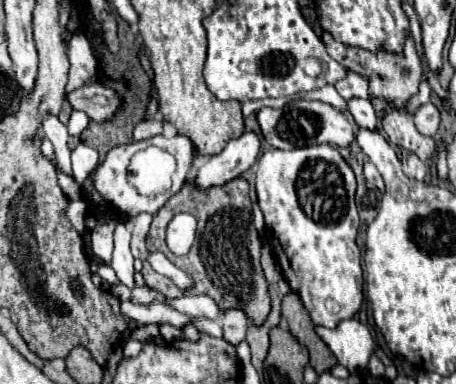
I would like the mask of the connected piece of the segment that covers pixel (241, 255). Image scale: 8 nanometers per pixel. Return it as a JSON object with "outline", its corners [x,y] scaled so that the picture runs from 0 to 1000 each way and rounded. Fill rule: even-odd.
{"outline":[[[531,461],[496,477],[496,487],[461,487],[447,497],[425,492],[421,477],[404,477],[395,503],[377,513],[338,565],[329,607],[320,622],[329,659],[360,659],[386,695],[412,706],[430,742],[417,768],[456,768],[474,784],[478,805],[491,815],[500,805],[526,805],[557,846],[575,846],[592,815],[588,737],[570,695],[570,622],[553,581],[553,529],[544,513],[544,471]],[[509,492],[509,503],[500,503]],[[390,555],[421,555],[434,576],[430,628],[412,664],[390,669],[364,638],[364,591]]]}

